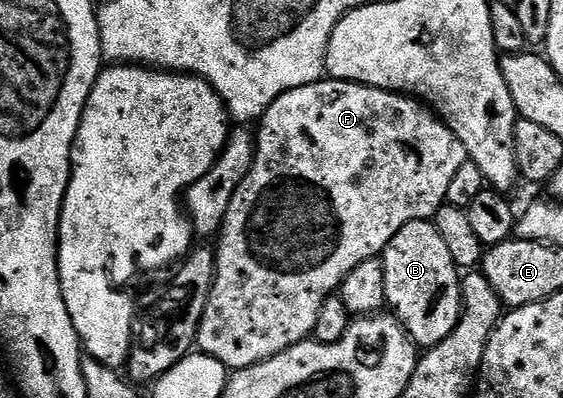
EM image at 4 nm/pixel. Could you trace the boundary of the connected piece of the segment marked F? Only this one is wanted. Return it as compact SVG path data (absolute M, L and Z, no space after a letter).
M329 77L276 97L276 101L268 105L268 109L257 124L252 169L248 177L240 181L240 189L236 189L236 197L232 197L232 205L228 205L228 213L216 239L218 247L216 246L214 261L214 284L210 287L210 300L200 321L197 350L201 354L216 357L216 361L223 363L231 372L236 372L276 357L288 348L295 347L297 343L307 342L314 334L316 317L320 317L320 305L324 305L329 295L335 294L341 288L344 277L348 277L348 273L352 273L352 269L356 269L360 261L379 258L392 241L392 237L396 237L396 233L404 229L404 225L408 225L414 219L433 220L436 212L446 203L452 176L460 170L460 165L467 161L464 145L450 132L450 128L441 118L417 98L382 91L379 87L365 87L363 83L349 83L343 79Z

